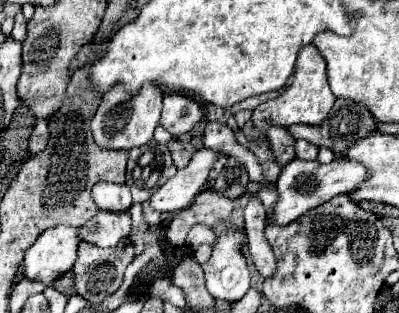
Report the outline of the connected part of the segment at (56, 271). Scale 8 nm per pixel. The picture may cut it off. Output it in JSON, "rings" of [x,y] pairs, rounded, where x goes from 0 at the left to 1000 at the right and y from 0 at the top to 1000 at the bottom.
{"rings":[[[140,722],[95,754],[60,818],[60,875],[110,907],[135,901],[190,837],[201,754],[185,722]]]}

